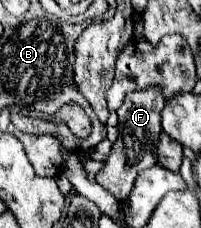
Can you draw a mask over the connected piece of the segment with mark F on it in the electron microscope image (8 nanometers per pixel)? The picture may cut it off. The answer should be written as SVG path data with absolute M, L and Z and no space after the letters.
M149 87L143 91L131 91L125 95L123 105L117 109L119 115L119 137L109 153L109 157L105 159L105 165L101 167L101 171L97 173L97 183L109 191L113 191L113 195L119 201L125 201L125 197L129 195L135 177L139 175L139 171L145 171L149 167L153 167L157 163L155 157L155 141L161 133L161 109L165 107L165 97L163 91L157 87Z

